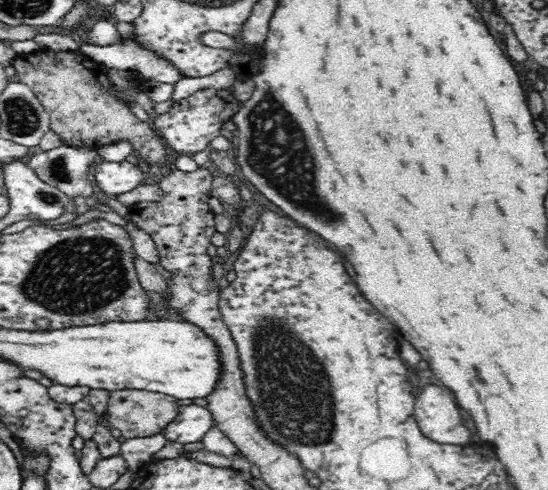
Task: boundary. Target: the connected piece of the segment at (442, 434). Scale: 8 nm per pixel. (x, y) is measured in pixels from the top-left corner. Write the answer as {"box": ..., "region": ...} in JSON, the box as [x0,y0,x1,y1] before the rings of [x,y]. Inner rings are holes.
{"box":[413,385,472,445],"region":[[[426,385],[416,397],[413,422],[439,444],[465,445],[472,433],[464,427],[460,407],[448,387]]]}

